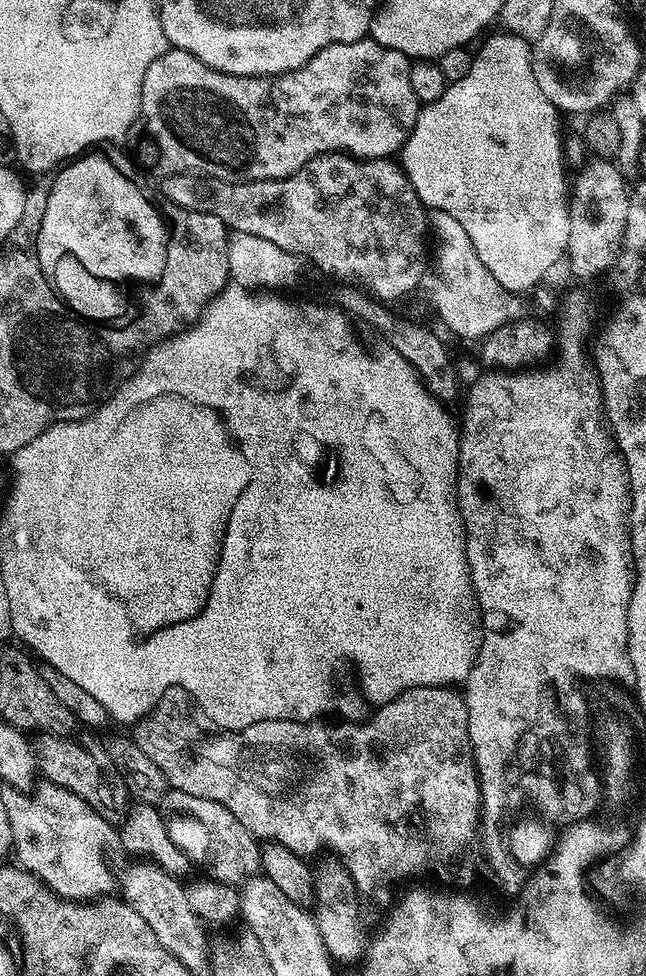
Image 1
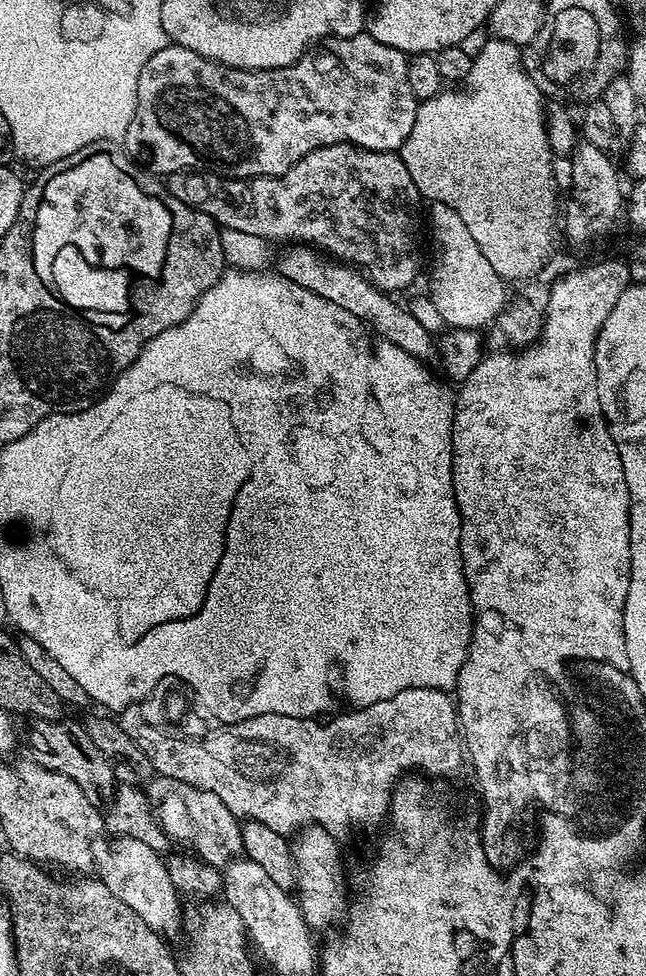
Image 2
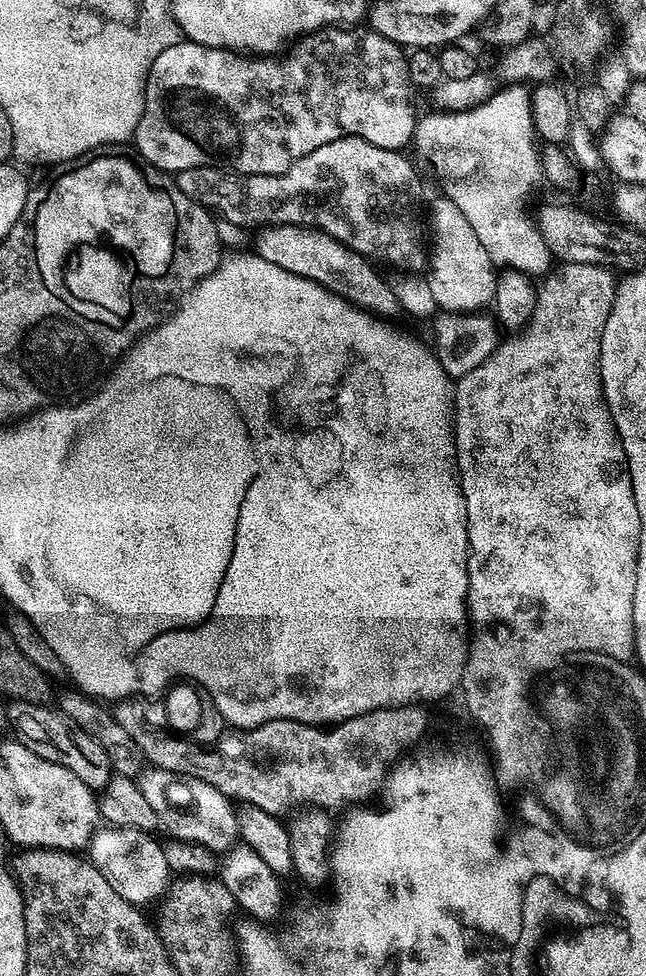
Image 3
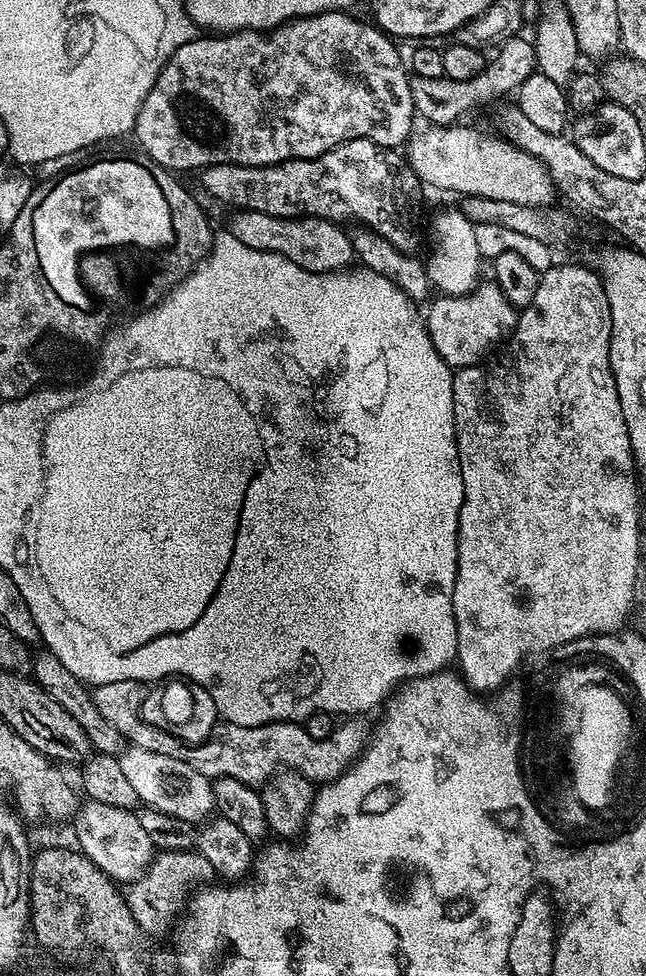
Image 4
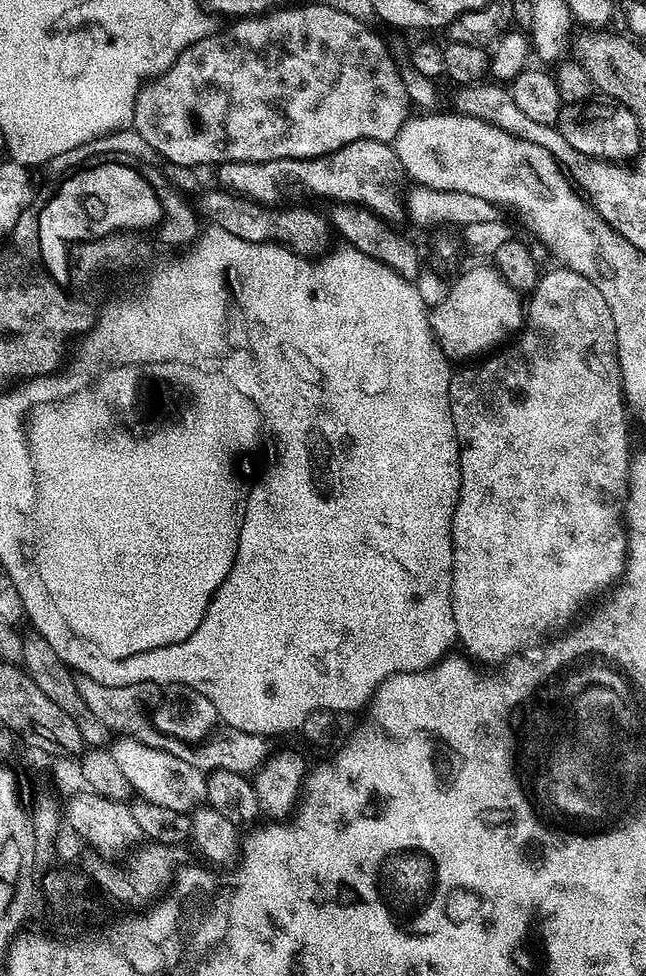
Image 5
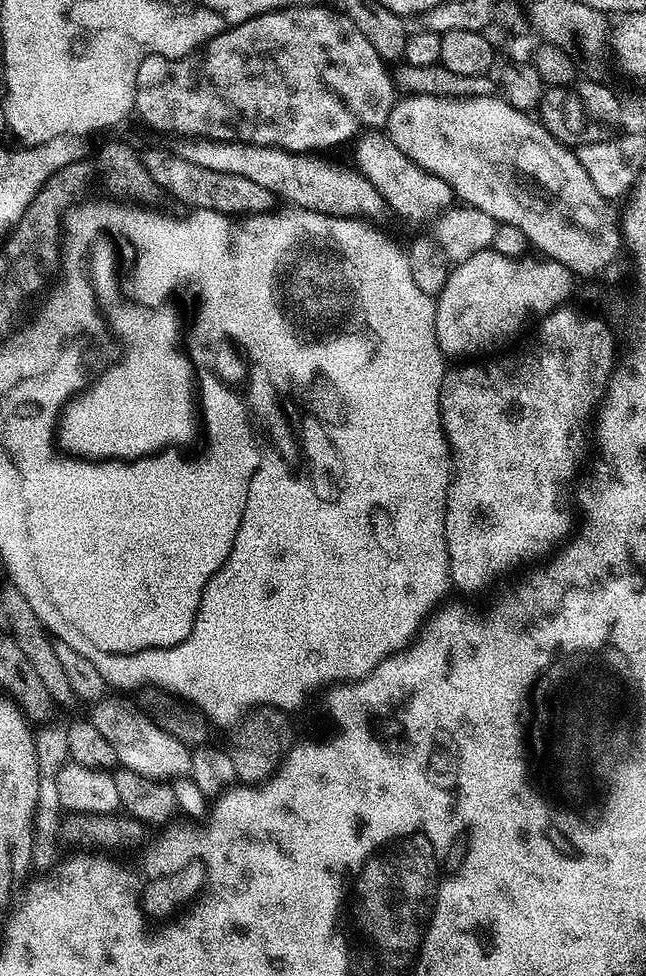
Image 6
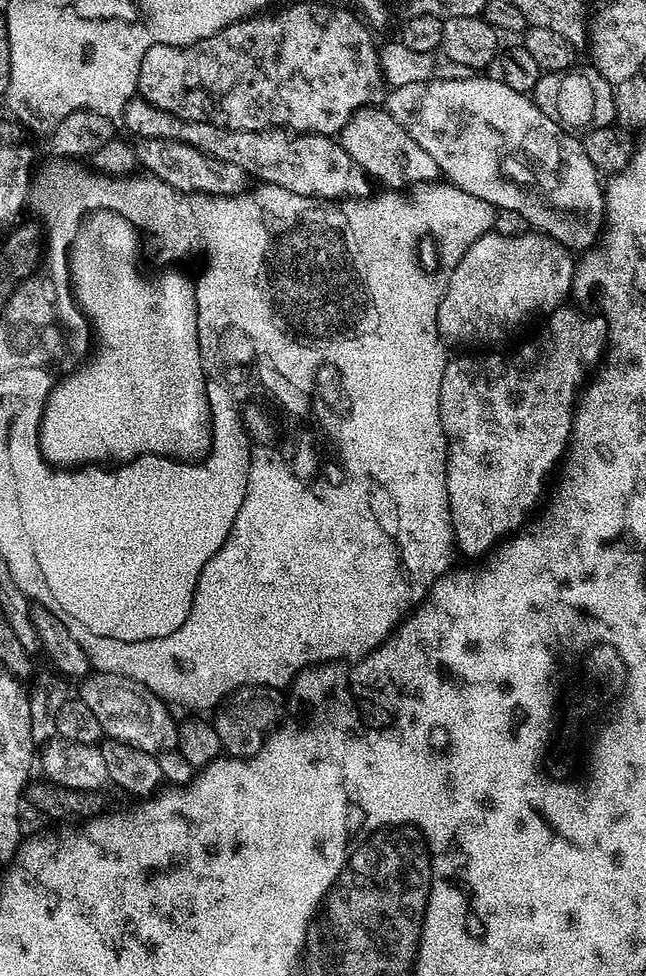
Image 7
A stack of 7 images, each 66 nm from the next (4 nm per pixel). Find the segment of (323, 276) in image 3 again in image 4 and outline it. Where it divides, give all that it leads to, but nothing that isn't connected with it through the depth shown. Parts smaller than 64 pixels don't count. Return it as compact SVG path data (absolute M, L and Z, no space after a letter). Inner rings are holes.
M240 210L235 213L227 231L238 242L263 252L278 252L290 262L302 266L311 272L338 272L349 267L354 260L352 236L344 233L339 223L324 220L316 216L275 217L255 211Z

